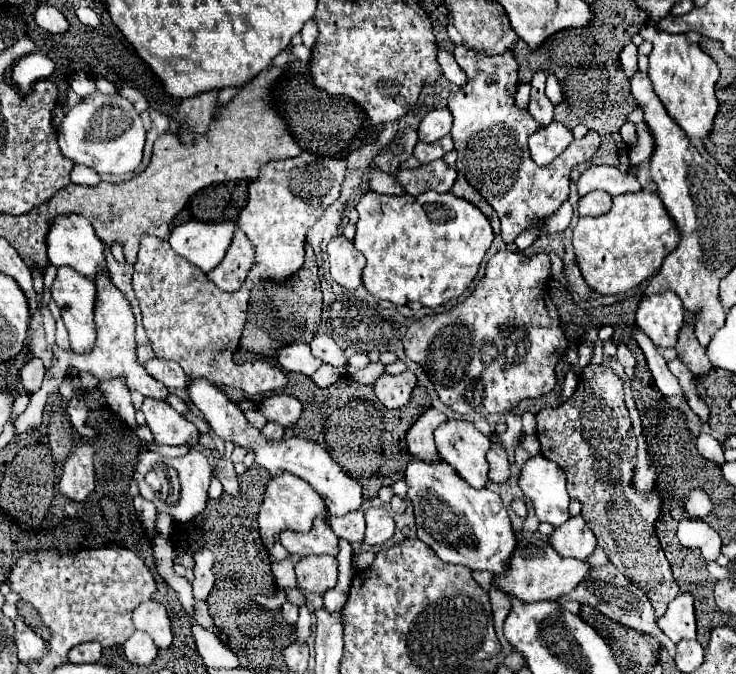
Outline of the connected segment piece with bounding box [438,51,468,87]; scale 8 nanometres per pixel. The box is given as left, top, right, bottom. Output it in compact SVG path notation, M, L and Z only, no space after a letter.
M438 51L438 63L442 65L442 71L444 71L444 77L458 85L458 87L464 87L468 83L466 79L466 73L460 69L460 65L454 61L454 55L446 53L446 51Z

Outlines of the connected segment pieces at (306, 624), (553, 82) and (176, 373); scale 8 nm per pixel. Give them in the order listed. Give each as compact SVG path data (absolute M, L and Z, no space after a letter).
M302 605L302 607L300 607L300 619L298 619L298 623L296 623L296 641L306 643L308 637L310 637L310 633L312 633L310 627L312 627L310 611L308 611L306 605Z
M548 75L548 79L546 79L546 97L548 97L554 105L562 99L560 85L558 85L558 79L556 79L554 75Z
M150 359L146 363L146 371L160 383L164 383L168 389L176 387L176 389L184 389L188 385L188 375L180 369L180 365L176 365L174 361L166 361L166 359Z

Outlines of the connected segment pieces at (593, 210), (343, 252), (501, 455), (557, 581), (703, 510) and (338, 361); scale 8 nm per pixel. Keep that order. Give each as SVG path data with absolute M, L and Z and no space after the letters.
M592 191L578 201L578 215L580 217L596 217L608 213L612 207L612 197L606 191Z
M338 235L328 243L328 261L330 273L336 283L348 289L362 285L362 269L366 259L354 249L354 243L348 241L344 235Z
M490 435L490 439L492 439L492 447L490 447L488 455L486 455L486 459L488 459L488 463L490 463L490 473L488 473L488 477L490 477L490 481L502 483L502 481L506 481L508 475L510 475L510 473L508 473L508 457L506 457L504 447L498 443L498 439L496 439L494 435Z
M528 533L522 537L514 549L512 561L508 565L508 573L502 573L500 577L494 577L494 585L504 591L512 593L524 603L534 601L552 601L562 595L568 595L574 591L590 573L590 565L580 559L566 559L556 553L556 549L548 543L548 537L542 533Z
M696 489L688 495L684 507L692 519L704 519L712 510L713 503L704 491Z
M318 333L318 335L315 335L314 339L310 341L309 345L312 354L315 357L320 357L324 363L330 363L330 365L334 365L334 367L340 367L340 365L348 363L346 357L344 357L344 353L342 353L342 349L327 335Z

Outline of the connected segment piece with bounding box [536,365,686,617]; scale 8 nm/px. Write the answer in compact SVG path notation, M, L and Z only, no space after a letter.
M588 365L578 377L578 387L570 401L556 409L542 409L536 419L542 455L564 469L568 493L582 503L582 517L596 535L598 545L624 577L646 591L656 617L662 617L668 603L680 593L670 569L680 559L686 559L686 547L662 545L658 539L656 525L662 517L660 491L638 493L634 489L636 437L624 401L622 379L610 367Z

